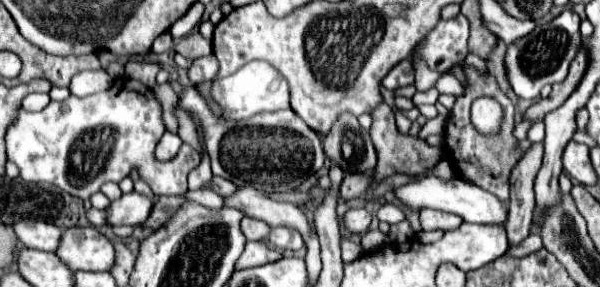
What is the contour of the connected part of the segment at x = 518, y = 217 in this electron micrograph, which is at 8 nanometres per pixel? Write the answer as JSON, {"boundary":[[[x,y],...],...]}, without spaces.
{"boundary":[[[533,143],[517,165],[511,169],[509,183],[511,183],[511,197],[509,197],[509,213],[507,213],[507,235],[509,243],[517,245],[525,239],[531,231],[533,223],[533,209],[535,209],[535,193],[533,181],[541,167],[543,159],[543,143]]]}

